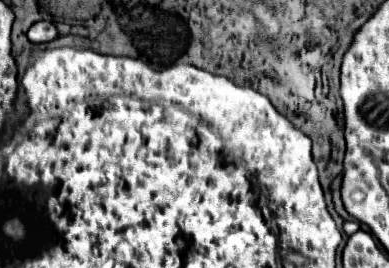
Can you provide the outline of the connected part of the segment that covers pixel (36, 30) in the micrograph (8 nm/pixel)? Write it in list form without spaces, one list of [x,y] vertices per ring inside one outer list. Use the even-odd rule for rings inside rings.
[[[41,20],[41,22],[35,22],[35,24],[29,28],[27,36],[29,36],[31,42],[41,44],[41,42],[53,40],[53,38],[57,36],[57,30],[55,30],[55,26],[53,26],[51,22],[43,22],[43,20]]]

